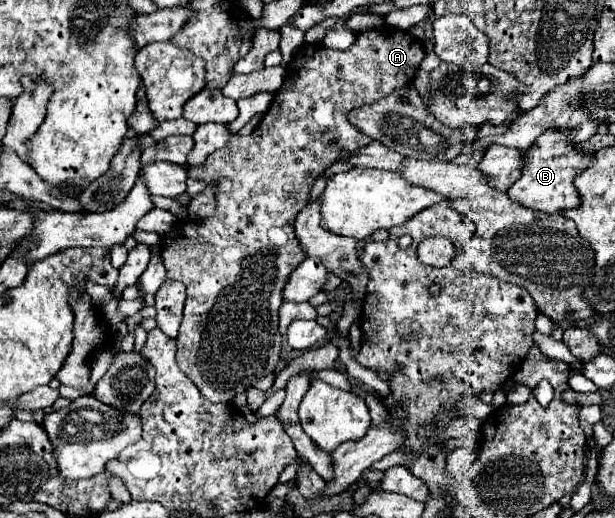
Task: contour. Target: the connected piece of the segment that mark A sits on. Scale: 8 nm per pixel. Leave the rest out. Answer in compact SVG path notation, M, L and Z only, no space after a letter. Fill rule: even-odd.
M390 25L358 33L348 51L326 49L320 43L302 45L286 65L284 83L274 93L274 101L264 113L262 123L246 137L234 135L228 147L212 153L202 165L188 167L192 179L202 179L216 189L216 211L206 219L176 221L162 239L160 255L168 277L182 281L188 289L184 319L176 337L178 367L196 383L208 401L230 403L234 395L244 393L254 381L276 371L282 349L282 335L278 331L282 291L290 273L306 259L302 247L298 247L298 239L294 239L294 219L298 211L308 205L314 179L322 175L324 169L370 145L372 139L366 139L362 131L348 123L348 113L408 87L422 59L424 47L420 41L408 31L396 31Z

